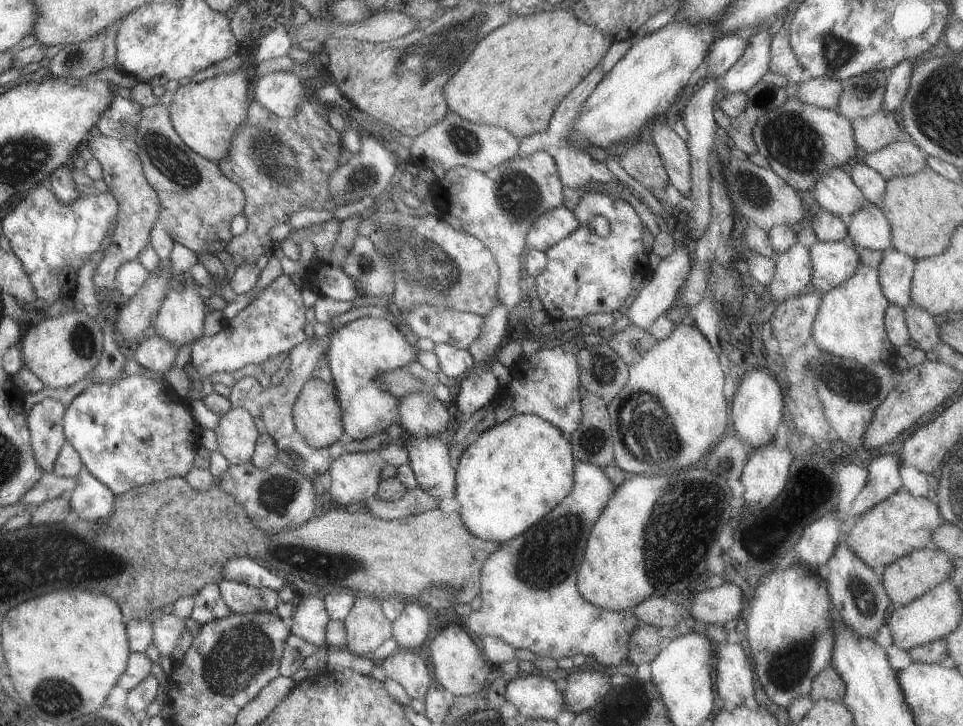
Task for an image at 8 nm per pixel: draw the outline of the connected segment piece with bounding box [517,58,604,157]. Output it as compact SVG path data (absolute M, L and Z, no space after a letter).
M602 60L555 105L545 130L519 139L517 155L522 157L535 151L546 151L550 146L556 147L566 142L582 100L604 75L601 71Z

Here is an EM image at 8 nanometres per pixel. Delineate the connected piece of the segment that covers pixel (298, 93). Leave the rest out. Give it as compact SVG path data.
M274 71L257 79L253 86L253 101L258 102L261 107L265 107L269 112L280 117L292 117L294 110L305 99L312 99L312 95L305 95L305 90L301 86L301 82L295 74L290 71Z

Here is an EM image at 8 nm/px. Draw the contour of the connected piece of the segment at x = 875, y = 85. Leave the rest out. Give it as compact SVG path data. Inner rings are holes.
M869 71L841 81L842 91L833 109L845 118L865 118L882 108L889 71Z

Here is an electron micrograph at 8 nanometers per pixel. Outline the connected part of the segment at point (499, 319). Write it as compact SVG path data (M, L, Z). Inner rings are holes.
M497 302L487 314L484 314L480 333L467 349L473 362L480 364L484 360L492 360L497 349L507 339L505 324L507 324L507 311Z

